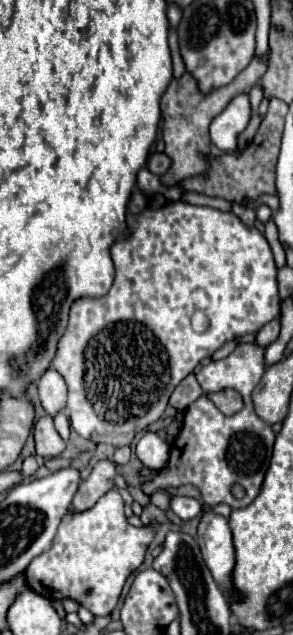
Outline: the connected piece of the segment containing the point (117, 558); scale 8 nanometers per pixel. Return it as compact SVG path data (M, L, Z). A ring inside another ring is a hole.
M113 488L87 512L67 512L51 548L27 566L27 584L33 592L47 596L49 600L71 598L95 616L107 616L117 606L125 580L143 564L153 536L153 526L135 528L127 522L123 498ZM87 590L91 590L91 594L87 594Z

